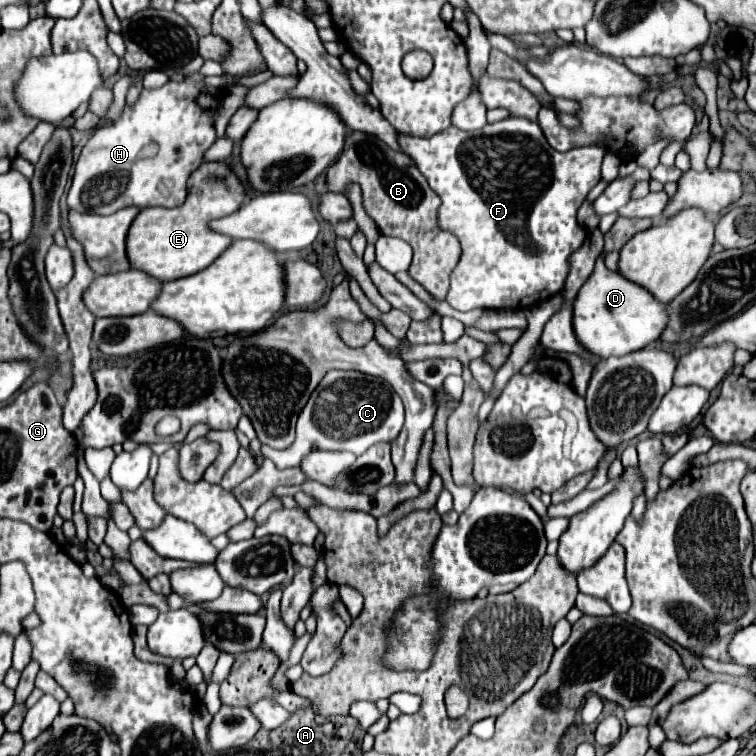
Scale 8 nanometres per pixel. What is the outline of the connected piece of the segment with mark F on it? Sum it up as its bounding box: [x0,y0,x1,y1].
[398,116,602,310]

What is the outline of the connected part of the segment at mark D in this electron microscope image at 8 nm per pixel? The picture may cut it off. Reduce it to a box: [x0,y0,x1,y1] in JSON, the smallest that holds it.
[574,258,670,356]

